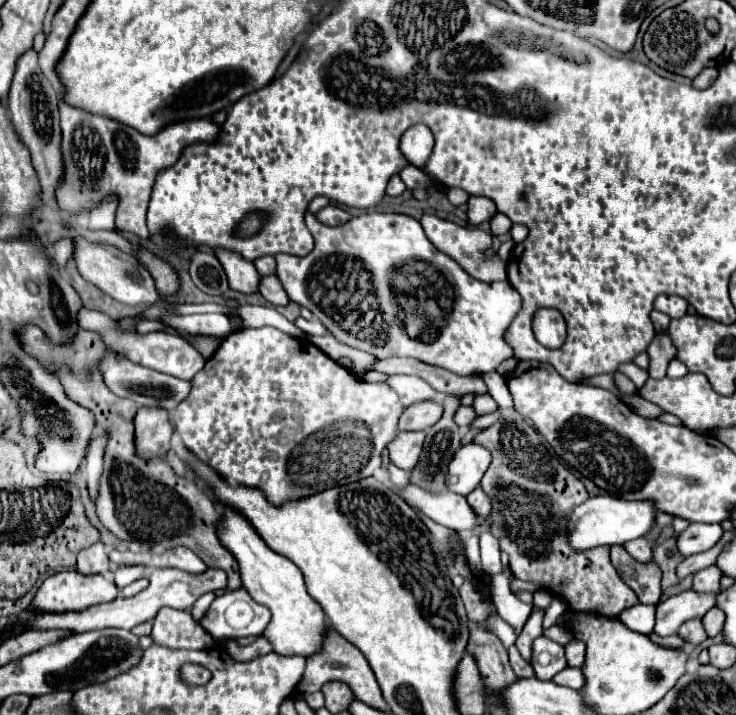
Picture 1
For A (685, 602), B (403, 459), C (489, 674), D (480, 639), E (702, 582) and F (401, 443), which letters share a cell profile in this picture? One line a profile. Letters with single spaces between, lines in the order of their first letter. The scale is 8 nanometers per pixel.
A
B F
C D
E

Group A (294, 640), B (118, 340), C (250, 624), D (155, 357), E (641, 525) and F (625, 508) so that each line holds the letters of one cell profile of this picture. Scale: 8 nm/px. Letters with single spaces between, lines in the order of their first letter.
A
B D
C
E F

